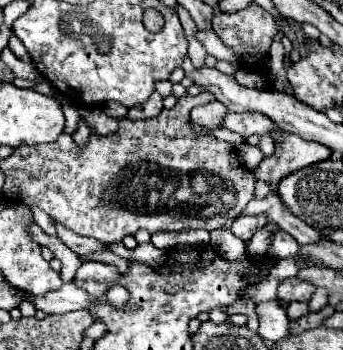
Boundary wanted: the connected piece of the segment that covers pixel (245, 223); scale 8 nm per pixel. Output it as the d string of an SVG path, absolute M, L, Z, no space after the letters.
M258 214L258 216L238 216L238 218L234 220L234 224L232 224L230 230L232 230L234 236L238 236L240 240L248 242L256 230L260 230L262 226L266 226L266 222L268 222L268 218L266 218L264 214Z

